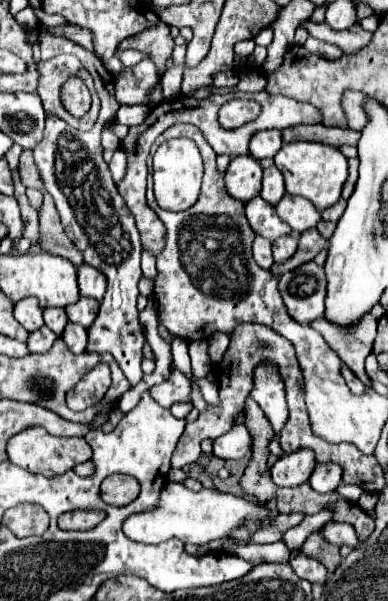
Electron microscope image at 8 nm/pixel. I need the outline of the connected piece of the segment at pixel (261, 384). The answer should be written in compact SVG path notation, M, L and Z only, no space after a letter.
M261 362L255 372L255 388L251 391L251 398L259 404L263 414L269 418L275 436L287 422L287 402L285 402L285 388L277 367L268 362Z

